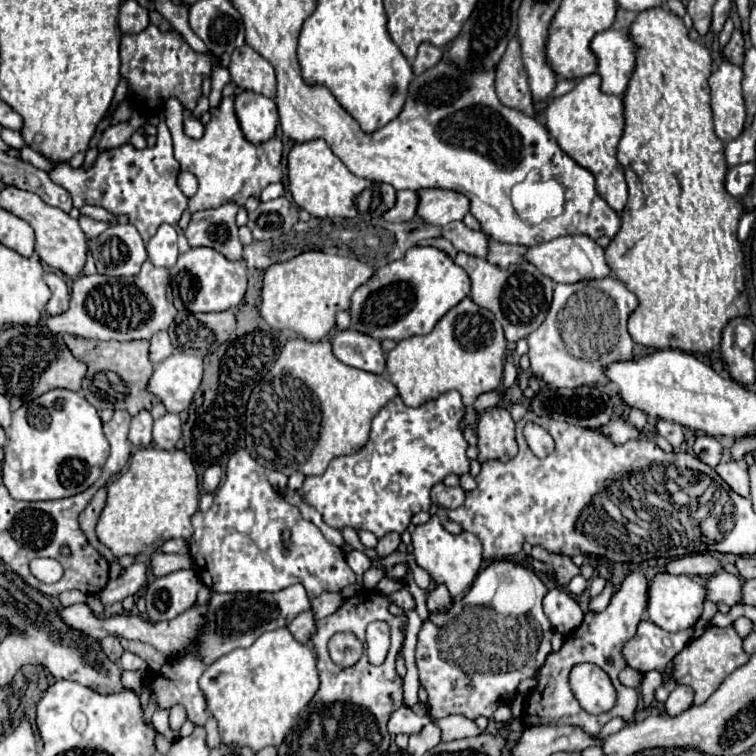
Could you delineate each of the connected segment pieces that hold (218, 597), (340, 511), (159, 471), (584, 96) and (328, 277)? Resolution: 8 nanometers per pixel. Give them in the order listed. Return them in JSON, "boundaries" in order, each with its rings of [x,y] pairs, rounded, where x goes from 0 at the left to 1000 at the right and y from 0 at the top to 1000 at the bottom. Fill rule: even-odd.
{"boundaries":[[[[398,771],[372,779],[366,784],[282,784],[274,811],[276,827],[269,832],[261,856],[253,856],[253,861],[266,864],[271,877],[279,880],[292,866],[306,864],[308,858],[335,853],[343,840],[366,829],[380,829],[398,808],[406,808],[409,803],[411,798]]],[[[591,517],[581,522],[578,530],[567,530],[557,538],[538,538],[530,530],[530,525],[517,528],[493,554],[491,578],[480,594],[475,594],[467,602],[443,604],[427,628],[403,634],[401,663],[414,668],[422,679],[427,679],[427,687],[443,700],[456,700],[456,697],[467,697],[472,702],[485,700],[499,710],[509,710],[512,705],[520,702],[533,705],[541,697],[546,676],[554,679],[570,673],[567,652],[575,639],[583,639],[594,626],[612,628],[620,623],[620,604],[615,602],[618,583],[612,581],[610,570],[612,552],[615,552],[615,536],[604,517]],[[480,607],[485,607],[488,620],[485,628],[475,631],[470,626],[470,615]]],[[[184,594],[173,604],[171,620],[142,644],[142,665],[128,692],[128,713],[144,724],[152,737],[202,731],[221,713],[239,710],[250,716],[250,708],[255,708],[253,684],[261,673],[261,626],[245,597]]],[[[790,97],[766,104],[758,120],[734,128],[721,144],[721,165],[745,202],[750,202],[763,218],[782,226],[792,258],[821,282],[829,269],[829,242],[824,218],[816,213],[816,189],[824,179],[827,152],[824,128],[803,126],[795,120],[795,102]]],[[[409,332],[393,337],[393,343],[385,343],[382,348],[366,348],[351,358],[348,369],[348,401],[345,401],[345,419],[351,427],[361,435],[382,435],[398,443],[406,451],[422,451],[435,443],[435,438],[443,433],[443,417],[448,411],[459,411],[464,403],[464,390],[472,380],[483,377],[496,356],[485,348],[478,348],[475,343],[467,340],[448,340],[448,337],[435,337],[427,332]]]]}

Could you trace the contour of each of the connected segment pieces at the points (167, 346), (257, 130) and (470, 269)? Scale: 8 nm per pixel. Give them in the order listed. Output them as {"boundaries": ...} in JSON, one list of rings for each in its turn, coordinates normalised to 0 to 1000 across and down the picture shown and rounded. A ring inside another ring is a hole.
{"boundaries":[[[[210,438],[208,443],[202,443],[200,448],[200,462],[197,470],[202,475],[202,480],[213,480],[216,475],[221,475],[229,467],[229,454],[221,438]]],[[[319,120],[311,126],[311,147],[316,165],[332,189],[348,189],[364,179],[369,155],[361,131],[337,120]]],[[[604,335],[602,348],[612,353],[623,369],[623,396],[657,419],[665,430],[671,451],[687,451],[705,440],[718,425],[726,411],[729,390],[731,390],[731,372],[710,358],[702,348],[681,348],[671,356],[649,351],[644,343]]]]}

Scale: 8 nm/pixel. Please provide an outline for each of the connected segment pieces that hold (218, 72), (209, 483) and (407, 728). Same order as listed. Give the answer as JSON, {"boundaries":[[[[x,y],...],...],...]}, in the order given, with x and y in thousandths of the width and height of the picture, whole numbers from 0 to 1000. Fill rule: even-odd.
{"boundaries":[[[[284,81],[284,91],[282,91],[282,99],[279,99],[279,128],[276,128],[279,142],[290,142],[292,139],[292,120],[303,107],[306,107],[303,94]]],[[[282,615],[271,623],[269,628],[269,647],[276,649],[276,652],[284,652],[290,639],[292,639],[292,628],[295,628],[295,620],[290,615]]],[[[530,935],[525,938],[517,951],[515,951],[515,970],[517,972],[528,972],[528,970],[536,970],[536,972],[549,972],[554,970],[565,956],[570,956],[570,948],[562,946],[552,946],[546,943],[541,935]]]]}

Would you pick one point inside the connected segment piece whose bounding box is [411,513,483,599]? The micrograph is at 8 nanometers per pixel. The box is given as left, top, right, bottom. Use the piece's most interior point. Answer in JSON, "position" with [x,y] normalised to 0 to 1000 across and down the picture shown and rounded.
{"position":[598,741]}

